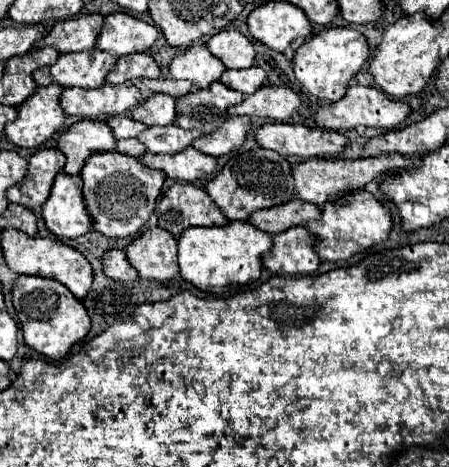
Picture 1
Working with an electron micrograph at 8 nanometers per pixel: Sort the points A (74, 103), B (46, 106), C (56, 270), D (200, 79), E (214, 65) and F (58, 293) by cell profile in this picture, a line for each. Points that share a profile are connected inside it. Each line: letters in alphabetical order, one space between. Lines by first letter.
A
B
C
D E
F

